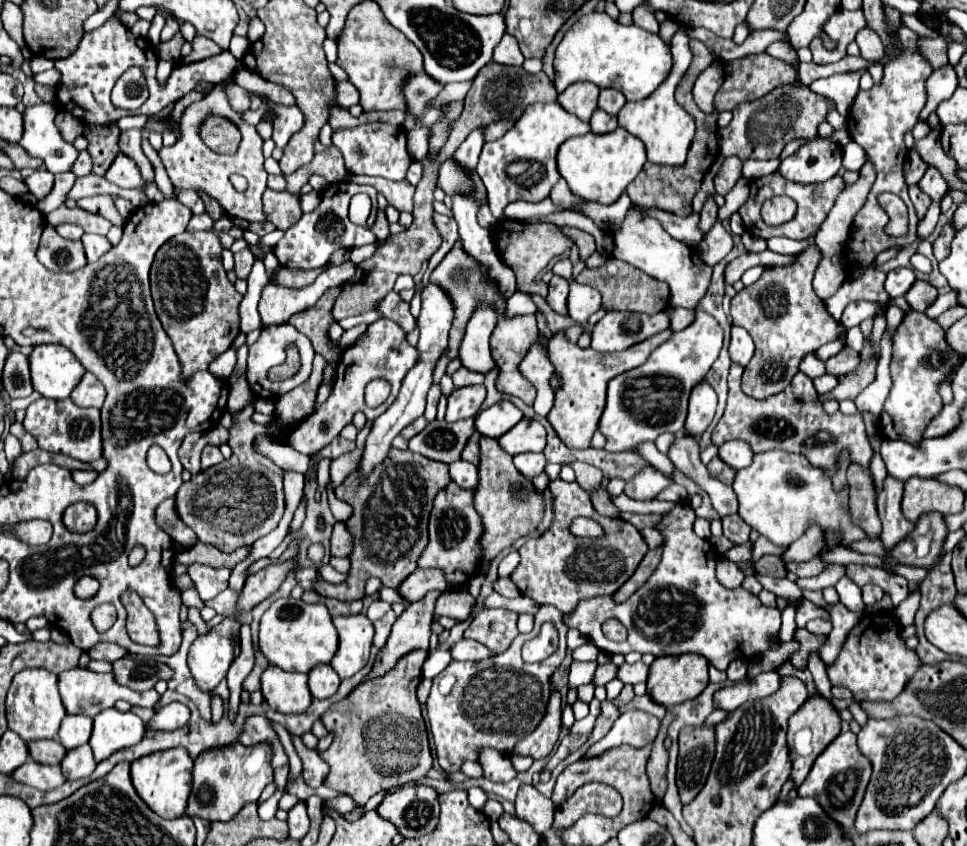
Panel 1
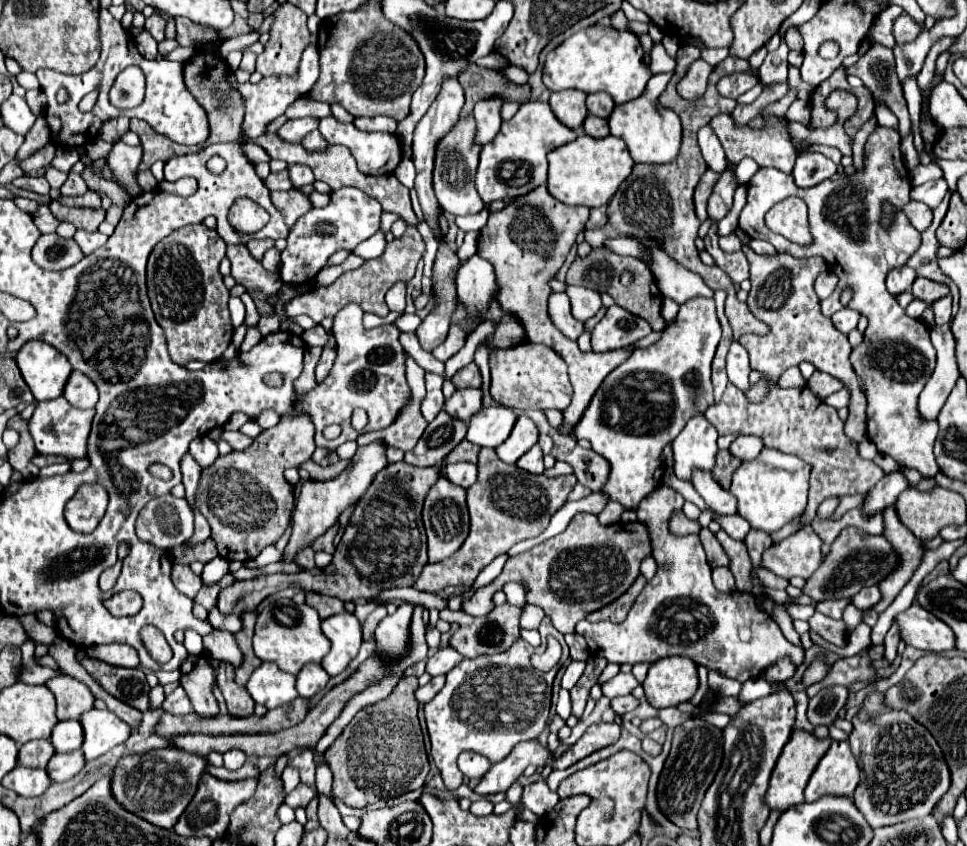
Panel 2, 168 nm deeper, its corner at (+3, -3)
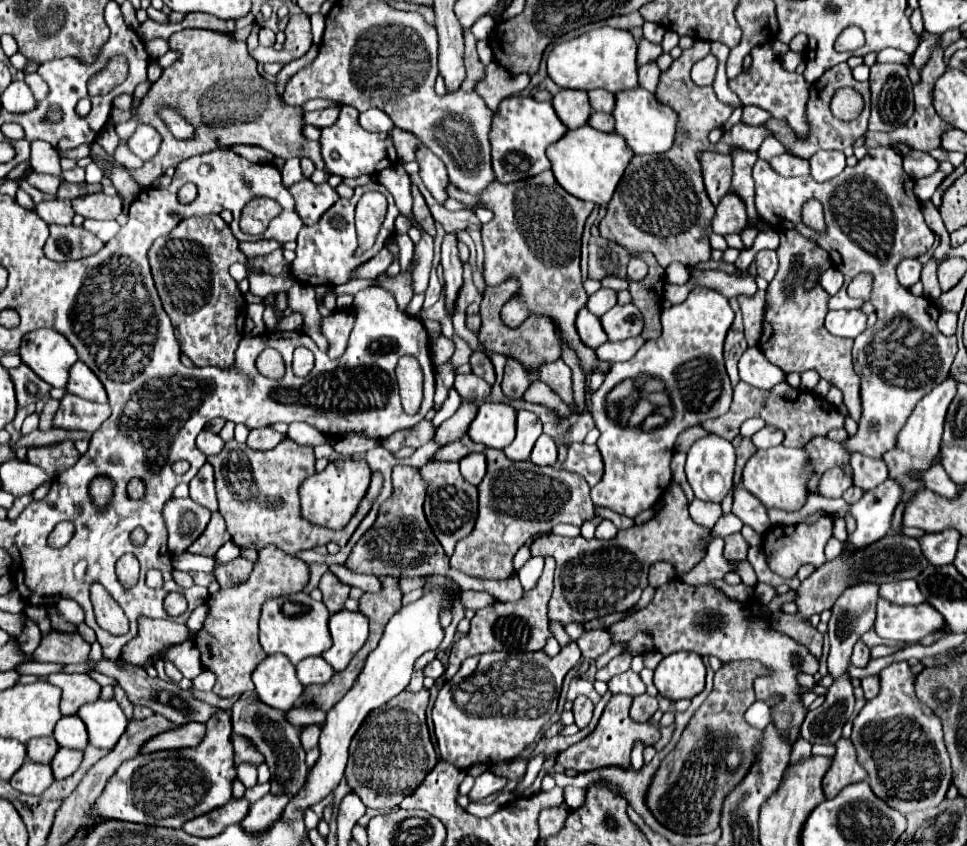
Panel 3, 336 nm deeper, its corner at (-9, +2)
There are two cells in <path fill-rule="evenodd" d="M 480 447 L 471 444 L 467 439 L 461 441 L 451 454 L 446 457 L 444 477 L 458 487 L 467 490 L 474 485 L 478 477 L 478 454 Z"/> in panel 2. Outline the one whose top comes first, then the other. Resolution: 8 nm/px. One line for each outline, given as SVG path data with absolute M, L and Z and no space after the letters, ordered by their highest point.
M467 439L461 441L459 446L455 447L451 454L446 457L446 464L468 462L477 464L480 447L471 444Z
M460 462L446 464L444 466L444 477L458 487L467 490L474 485L478 477L478 467L474 463Z

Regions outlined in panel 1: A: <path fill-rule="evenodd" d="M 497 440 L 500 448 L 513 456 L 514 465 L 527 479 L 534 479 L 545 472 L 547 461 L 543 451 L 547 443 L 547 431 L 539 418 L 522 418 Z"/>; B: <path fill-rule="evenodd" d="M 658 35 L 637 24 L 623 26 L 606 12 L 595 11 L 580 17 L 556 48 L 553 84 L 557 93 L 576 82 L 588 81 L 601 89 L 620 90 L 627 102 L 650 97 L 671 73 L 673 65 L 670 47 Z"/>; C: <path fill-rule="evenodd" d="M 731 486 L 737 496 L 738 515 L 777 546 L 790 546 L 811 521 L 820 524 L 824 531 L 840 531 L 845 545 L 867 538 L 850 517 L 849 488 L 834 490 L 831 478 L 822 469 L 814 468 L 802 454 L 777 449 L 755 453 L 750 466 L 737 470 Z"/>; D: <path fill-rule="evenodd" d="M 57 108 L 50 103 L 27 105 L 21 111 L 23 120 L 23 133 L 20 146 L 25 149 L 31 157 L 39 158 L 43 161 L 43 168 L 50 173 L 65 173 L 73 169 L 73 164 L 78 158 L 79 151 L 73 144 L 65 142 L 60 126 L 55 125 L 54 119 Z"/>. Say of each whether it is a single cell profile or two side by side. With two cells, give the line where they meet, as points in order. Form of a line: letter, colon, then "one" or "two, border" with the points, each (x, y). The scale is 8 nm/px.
A: two, border (542, 452), (528, 451), (517, 453), (513, 457)
B: one
C: one
D: one

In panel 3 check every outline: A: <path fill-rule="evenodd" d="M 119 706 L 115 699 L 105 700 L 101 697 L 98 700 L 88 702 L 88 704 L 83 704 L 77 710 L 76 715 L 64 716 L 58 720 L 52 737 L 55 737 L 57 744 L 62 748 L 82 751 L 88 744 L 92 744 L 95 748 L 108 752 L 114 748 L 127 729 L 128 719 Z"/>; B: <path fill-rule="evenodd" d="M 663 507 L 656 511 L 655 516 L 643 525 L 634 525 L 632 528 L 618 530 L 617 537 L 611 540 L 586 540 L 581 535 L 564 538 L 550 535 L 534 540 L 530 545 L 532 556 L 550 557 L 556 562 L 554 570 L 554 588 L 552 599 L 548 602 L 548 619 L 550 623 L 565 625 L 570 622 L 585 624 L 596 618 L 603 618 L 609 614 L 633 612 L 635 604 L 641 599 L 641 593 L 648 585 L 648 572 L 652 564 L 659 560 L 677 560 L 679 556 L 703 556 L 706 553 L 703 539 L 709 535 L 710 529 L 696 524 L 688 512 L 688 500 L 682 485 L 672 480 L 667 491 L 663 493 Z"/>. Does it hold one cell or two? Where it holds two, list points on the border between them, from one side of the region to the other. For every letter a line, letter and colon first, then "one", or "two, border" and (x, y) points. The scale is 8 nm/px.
A: two, border (76, 714), (86, 729), (88, 743)
B: one

